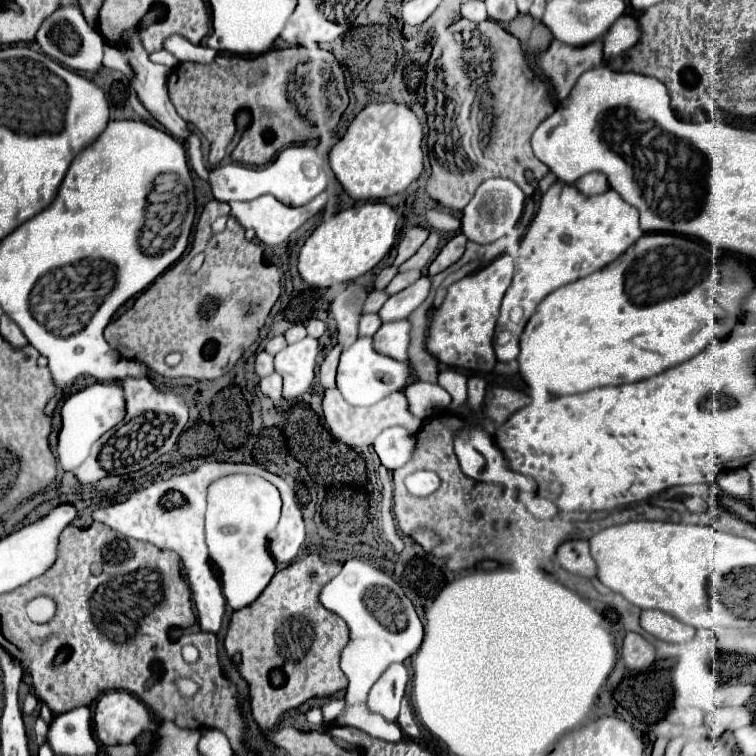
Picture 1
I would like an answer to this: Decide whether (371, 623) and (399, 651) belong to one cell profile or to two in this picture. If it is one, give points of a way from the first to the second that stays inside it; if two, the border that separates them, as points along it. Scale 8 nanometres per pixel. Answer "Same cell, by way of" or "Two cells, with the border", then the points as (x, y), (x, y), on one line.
Same cell, by way of (399, 647)

